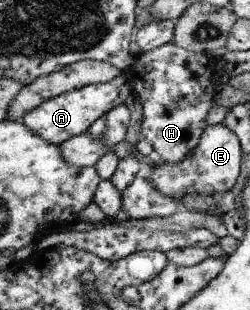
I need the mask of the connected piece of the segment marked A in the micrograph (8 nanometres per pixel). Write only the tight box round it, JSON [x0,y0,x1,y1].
[21,71,131,146]

